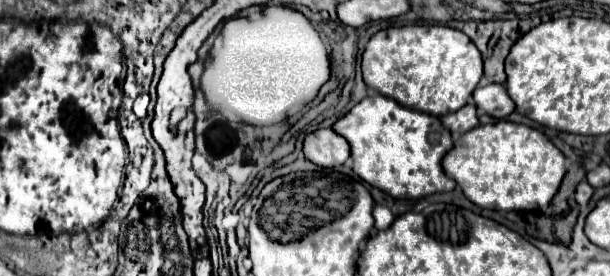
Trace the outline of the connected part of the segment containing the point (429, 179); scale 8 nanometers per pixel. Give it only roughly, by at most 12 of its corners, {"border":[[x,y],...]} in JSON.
{"border":[[374,94],[336,120],[354,172],[394,198],[456,186],[432,114]]}

